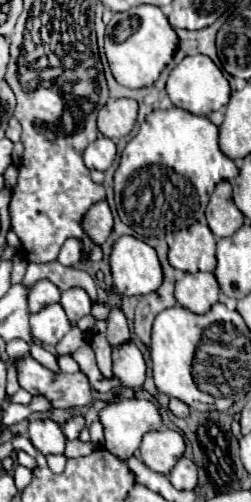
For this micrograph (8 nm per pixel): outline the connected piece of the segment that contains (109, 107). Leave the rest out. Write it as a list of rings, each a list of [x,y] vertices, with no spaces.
[[[108,99],[98,111],[98,131],[110,139],[126,137],[136,125],[136,115],[138,103],[134,99]]]

